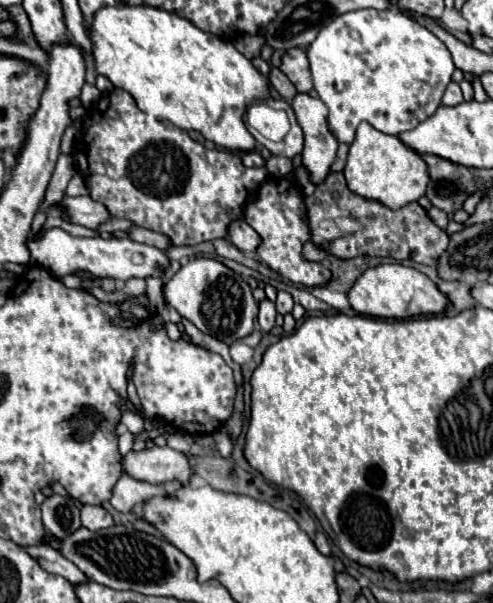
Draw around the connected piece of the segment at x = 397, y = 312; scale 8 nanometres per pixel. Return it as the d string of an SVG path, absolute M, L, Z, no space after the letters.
M383 264L365 270L363 276L349 290L349 302L353 310L363 316L397 318L397 320L421 314L441 314L451 306L449 298L437 288L437 284L429 276L403 264Z

